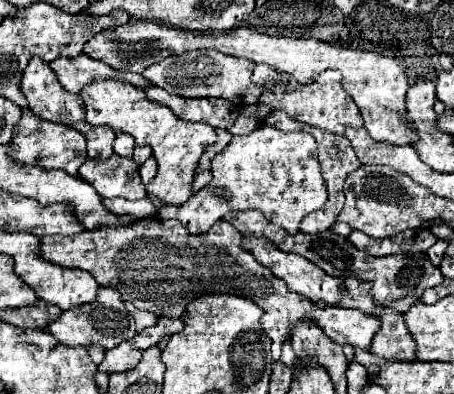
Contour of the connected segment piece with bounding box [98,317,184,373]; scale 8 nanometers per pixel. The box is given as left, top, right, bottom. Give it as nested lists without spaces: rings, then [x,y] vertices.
[[[162,317],[158,321],[158,325],[148,327],[140,335],[134,335],[132,339],[122,341],[118,347],[106,351],[106,357],[98,365],[98,369],[106,371],[106,373],[124,373],[124,371],[130,371],[130,369],[134,369],[140,363],[142,353],[148,347],[160,343],[164,337],[168,339],[170,335],[180,331],[182,327],[184,327],[182,319],[164,319]]]

